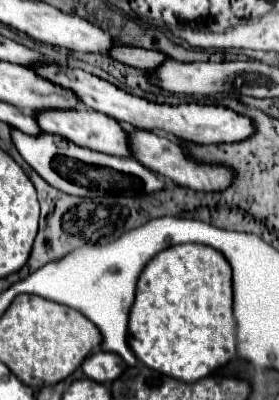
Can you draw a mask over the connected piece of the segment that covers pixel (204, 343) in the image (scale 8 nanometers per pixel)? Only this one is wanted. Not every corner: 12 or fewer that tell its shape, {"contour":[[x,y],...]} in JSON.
{"contour":[[189,243],[143,269],[137,359],[185,383],[237,353],[231,265]]}

